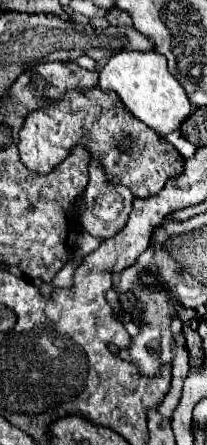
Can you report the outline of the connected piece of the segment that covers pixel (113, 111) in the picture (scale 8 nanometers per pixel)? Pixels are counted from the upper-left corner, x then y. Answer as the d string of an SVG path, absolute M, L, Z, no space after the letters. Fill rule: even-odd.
M98 87L88 91L70 91L62 97L58 105L50 105L28 115L22 131L20 131L20 159L22 163L40 175L52 171L54 165L62 163L74 145L82 143L96 159L102 161L108 177L114 183L126 185L134 197L150 197L158 193L164 183L182 171L182 157L174 145L158 137L152 129L146 129L140 121L134 121L122 105L118 105L118 97L106 97ZM118 137L132 139L132 151L124 153L122 145L118 145Z

